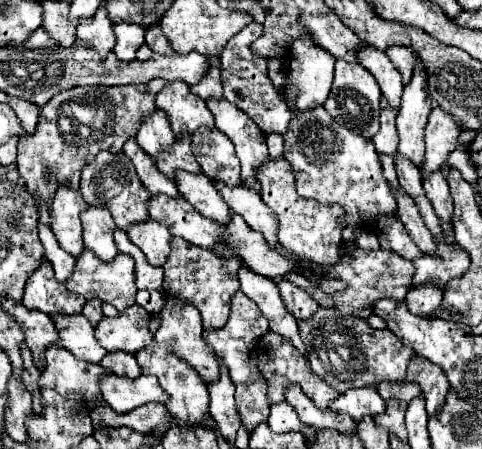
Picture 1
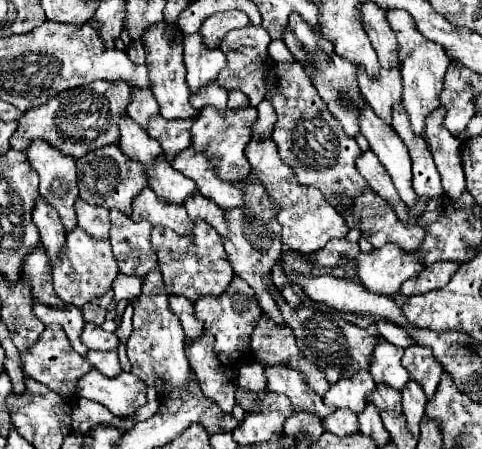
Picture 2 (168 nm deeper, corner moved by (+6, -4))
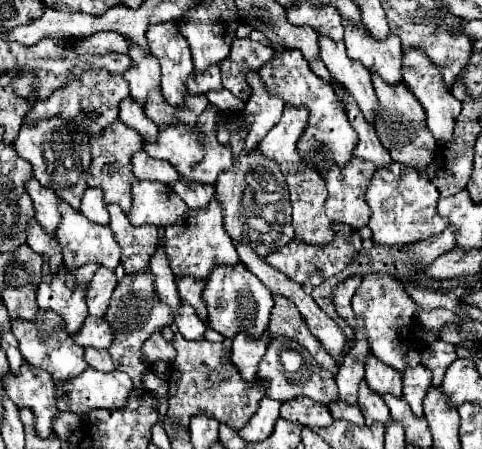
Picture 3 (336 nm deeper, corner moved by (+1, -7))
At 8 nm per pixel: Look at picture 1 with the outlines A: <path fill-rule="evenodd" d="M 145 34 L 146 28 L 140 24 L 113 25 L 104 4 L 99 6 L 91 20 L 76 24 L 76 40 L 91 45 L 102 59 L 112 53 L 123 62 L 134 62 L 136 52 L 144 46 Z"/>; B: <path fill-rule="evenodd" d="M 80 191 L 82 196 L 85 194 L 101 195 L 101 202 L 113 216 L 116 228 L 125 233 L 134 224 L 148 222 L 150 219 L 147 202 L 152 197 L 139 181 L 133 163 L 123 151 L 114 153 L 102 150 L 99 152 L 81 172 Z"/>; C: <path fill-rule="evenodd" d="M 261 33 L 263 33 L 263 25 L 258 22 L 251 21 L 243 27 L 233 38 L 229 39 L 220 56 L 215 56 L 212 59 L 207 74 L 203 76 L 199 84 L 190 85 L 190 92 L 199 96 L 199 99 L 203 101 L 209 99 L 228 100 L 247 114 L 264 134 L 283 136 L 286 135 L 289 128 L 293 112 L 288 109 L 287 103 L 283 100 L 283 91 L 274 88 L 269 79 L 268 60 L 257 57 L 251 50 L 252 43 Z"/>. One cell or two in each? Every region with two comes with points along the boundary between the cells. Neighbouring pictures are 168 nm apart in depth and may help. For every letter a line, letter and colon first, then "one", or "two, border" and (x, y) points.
A: two, border (114, 25), (115, 42), (111, 50), (112, 52)
B: one
C: two, border (219, 56), (220, 80), (224, 98)

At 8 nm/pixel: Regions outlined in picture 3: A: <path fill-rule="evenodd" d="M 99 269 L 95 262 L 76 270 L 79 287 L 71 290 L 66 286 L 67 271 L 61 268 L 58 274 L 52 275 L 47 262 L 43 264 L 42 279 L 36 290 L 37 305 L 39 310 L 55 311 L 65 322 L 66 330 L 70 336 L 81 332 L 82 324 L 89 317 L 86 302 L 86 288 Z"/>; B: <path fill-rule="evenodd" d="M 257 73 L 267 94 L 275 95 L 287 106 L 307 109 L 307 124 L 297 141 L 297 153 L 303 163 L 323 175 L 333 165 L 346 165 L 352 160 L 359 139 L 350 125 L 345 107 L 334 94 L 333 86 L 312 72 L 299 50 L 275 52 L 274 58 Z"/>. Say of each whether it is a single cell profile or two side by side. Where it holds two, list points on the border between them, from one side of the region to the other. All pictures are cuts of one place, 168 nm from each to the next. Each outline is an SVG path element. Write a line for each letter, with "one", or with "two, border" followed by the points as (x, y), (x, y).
A: one
B: one

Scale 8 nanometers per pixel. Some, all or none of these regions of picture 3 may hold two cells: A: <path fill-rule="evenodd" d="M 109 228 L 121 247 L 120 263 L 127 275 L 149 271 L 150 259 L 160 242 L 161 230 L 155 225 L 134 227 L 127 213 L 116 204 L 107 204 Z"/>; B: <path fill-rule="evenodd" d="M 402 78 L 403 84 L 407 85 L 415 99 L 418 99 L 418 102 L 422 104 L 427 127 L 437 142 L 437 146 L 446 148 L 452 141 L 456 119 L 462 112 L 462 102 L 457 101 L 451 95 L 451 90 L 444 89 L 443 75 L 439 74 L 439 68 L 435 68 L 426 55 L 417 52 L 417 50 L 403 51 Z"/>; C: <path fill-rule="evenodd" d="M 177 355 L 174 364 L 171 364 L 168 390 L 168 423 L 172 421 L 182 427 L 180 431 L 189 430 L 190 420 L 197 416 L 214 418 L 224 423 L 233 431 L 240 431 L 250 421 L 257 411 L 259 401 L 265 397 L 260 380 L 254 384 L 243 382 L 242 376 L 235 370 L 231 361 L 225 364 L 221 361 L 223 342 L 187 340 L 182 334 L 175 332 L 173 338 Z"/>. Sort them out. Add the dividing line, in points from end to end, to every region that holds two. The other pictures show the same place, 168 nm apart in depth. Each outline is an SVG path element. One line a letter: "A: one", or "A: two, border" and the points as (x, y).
A: one
B: one
C: one

